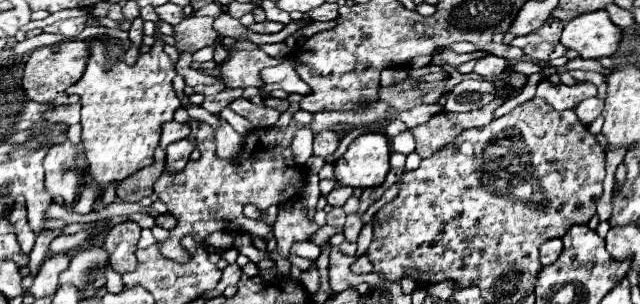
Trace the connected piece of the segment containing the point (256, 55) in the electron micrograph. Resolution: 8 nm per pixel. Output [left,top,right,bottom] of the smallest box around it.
[222,51,280,87]

